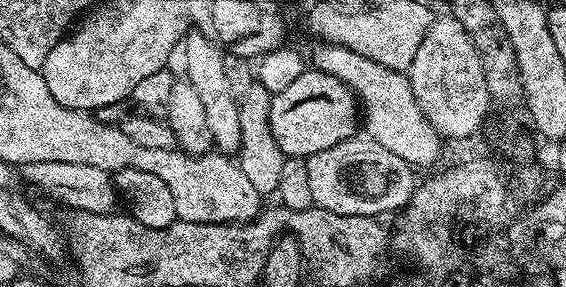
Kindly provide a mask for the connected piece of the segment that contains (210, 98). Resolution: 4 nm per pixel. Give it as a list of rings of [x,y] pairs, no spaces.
[[[191,30],[182,40],[182,51],[184,47],[184,71],[183,74],[190,81],[190,85],[194,85],[194,90],[198,92],[199,99],[202,100],[202,106],[206,112],[206,122],[210,124],[210,137],[212,138],[213,148],[220,153],[236,153],[239,152],[240,142],[242,141],[242,123],[238,121],[238,113],[240,112],[240,104],[236,98],[230,93],[230,85],[226,82],[226,72],[222,66],[225,52],[221,50],[217,44],[211,39],[207,39],[198,30]]]

